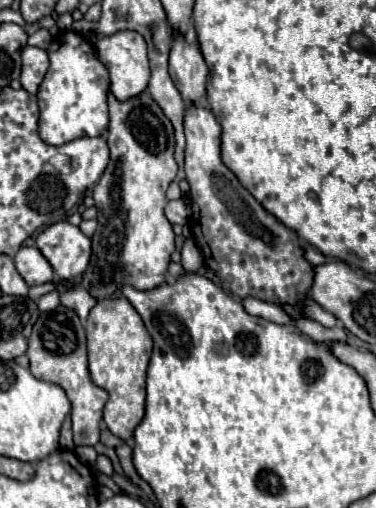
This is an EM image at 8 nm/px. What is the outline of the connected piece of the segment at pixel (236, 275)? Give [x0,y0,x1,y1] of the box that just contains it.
[184,107,314,307]

